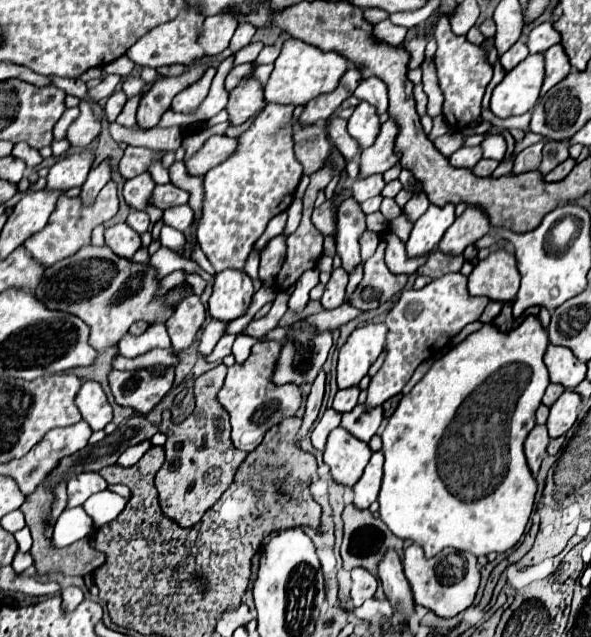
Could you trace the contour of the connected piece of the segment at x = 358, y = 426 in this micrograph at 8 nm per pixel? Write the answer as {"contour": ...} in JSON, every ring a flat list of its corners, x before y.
{"contour":[[357,405,353,411,343,415,341,427,345,427,359,441,369,443,371,437,377,433,377,427,381,425,381,419,383,419,383,411,381,409,365,411,361,405]]}

